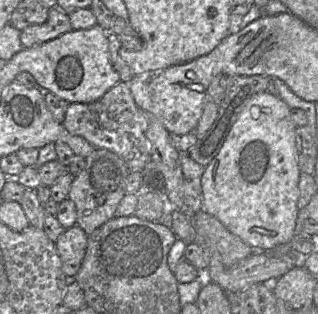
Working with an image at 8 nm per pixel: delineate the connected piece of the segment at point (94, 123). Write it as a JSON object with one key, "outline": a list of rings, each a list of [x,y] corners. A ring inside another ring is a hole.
{"outline":[[[120,81],[95,102],[69,103],[62,125],[72,135],[84,138],[95,148],[105,148],[117,154],[130,171],[142,173],[151,161],[150,143],[146,137],[147,113],[135,103],[129,82]]]}

